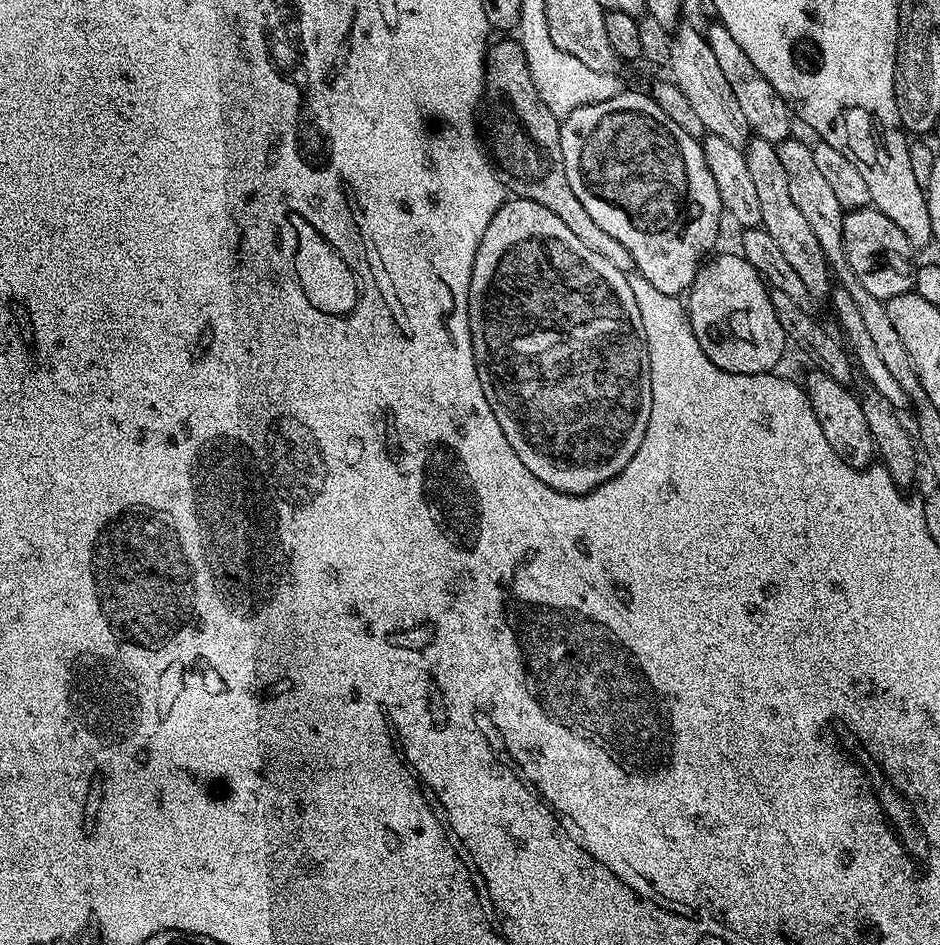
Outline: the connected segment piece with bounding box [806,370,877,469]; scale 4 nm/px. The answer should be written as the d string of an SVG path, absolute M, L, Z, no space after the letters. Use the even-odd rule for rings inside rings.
M812 370L808 376L808 407L816 415L816 426L822 430L824 440L830 442L830 450L842 458L851 468L867 469L877 455L876 443L870 434L866 414L862 414L860 396L852 393L846 384L834 382L834 378L825 376L819 370Z

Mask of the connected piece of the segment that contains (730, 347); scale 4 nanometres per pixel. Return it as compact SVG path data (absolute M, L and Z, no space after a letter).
M728 252L725 256L713 255L700 265L692 287L686 293L688 321L698 338L698 346L706 350L706 358L710 358L714 366L730 374L771 372L777 367L775 364L783 358L784 344L786 345L784 331L782 326L778 326L778 318L774 314L772 292L760 271L749 260L744 259L743 255L733 252Z

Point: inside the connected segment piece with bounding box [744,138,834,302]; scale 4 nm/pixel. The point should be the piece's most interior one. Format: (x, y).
(782, 220)

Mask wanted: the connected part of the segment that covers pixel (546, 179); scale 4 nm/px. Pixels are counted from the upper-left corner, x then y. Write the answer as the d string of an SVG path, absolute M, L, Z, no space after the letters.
M500 38L486 53L484 94L478 105L478 128L483 143L492 144L490 159L513 197L546 206L546 210L550 210L550 214L558 214L558 218L566 222L566 227L585 246L590 246L594 254L602 254L606 262L618 266L618 270L625 274L633 271L630 250L626 250L618 238L606 234L606 230L602 230L602 226L598 226L598 222L586 214L574 190L570 190L566 162L562 162L560 120L550 110L550 106L542 102L542 94L538 94L538 86L534 86L523 47L515 39Z

